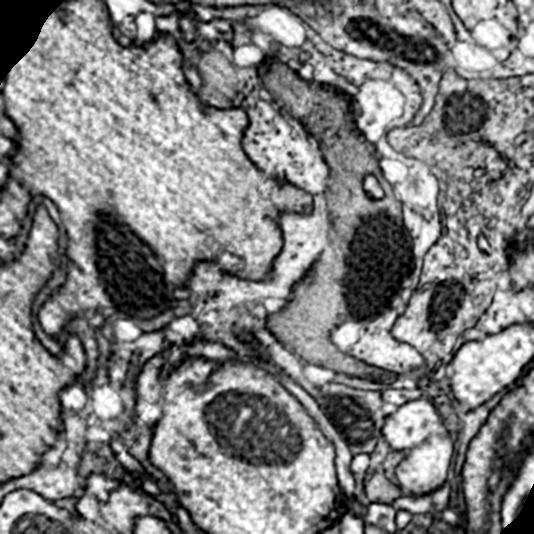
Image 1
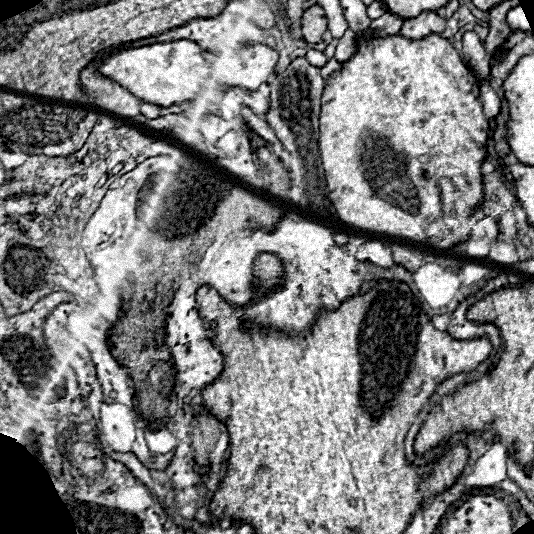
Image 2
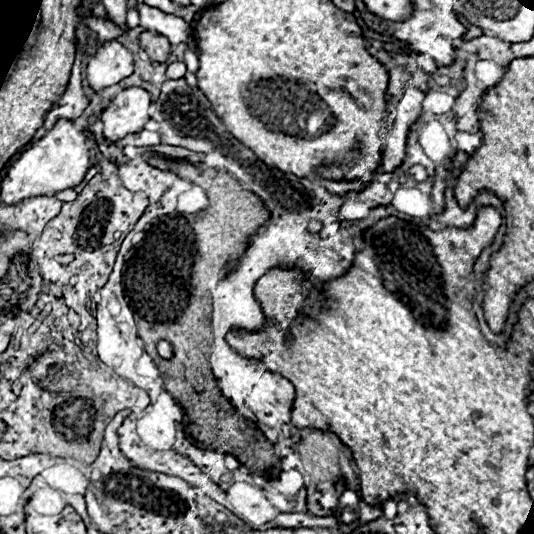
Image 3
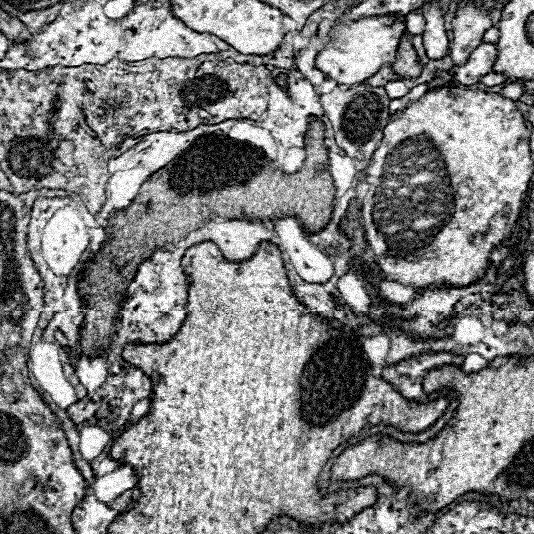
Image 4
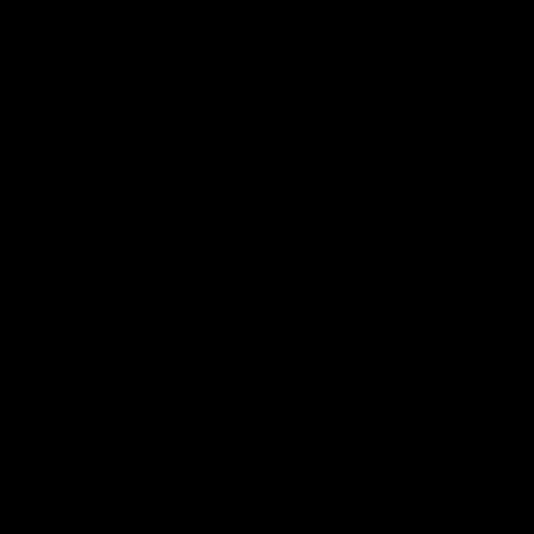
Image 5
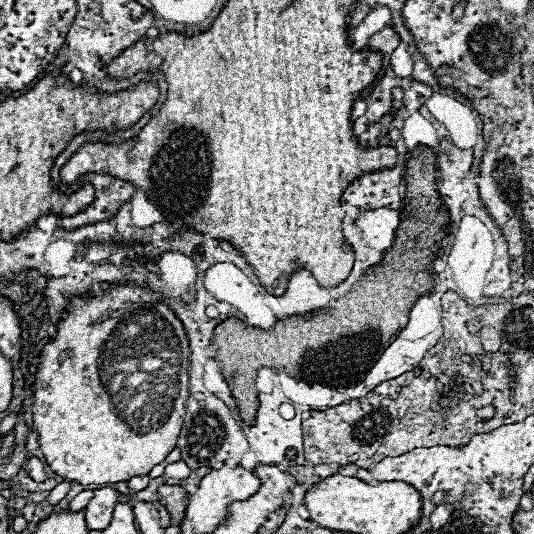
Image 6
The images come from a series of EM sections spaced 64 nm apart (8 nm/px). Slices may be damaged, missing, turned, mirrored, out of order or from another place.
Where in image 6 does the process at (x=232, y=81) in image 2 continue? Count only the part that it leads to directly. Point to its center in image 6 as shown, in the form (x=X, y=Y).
(x=207, y=507)

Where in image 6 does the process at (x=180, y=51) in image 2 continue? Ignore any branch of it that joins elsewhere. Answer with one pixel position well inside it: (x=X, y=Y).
(x=383, y=510)

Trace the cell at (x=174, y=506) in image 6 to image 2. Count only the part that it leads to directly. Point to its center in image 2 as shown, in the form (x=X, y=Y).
(x=315, y=23)

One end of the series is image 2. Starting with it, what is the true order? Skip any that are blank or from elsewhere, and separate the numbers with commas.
2, 3, 1, 4, 6

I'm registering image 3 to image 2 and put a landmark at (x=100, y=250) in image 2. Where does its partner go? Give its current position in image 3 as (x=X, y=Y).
(x=127, y=360)

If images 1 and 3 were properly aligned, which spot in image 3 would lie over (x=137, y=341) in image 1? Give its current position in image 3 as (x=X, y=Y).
(x=397, y=192)

